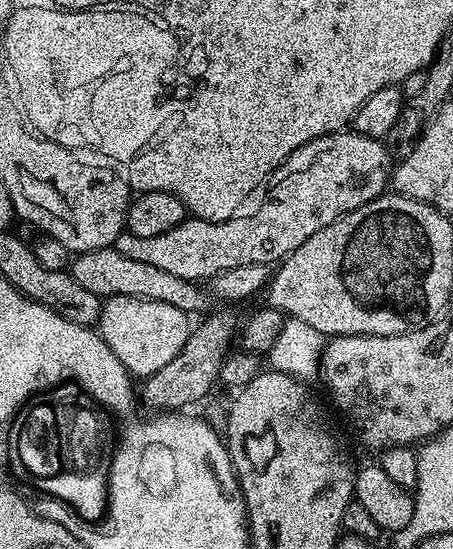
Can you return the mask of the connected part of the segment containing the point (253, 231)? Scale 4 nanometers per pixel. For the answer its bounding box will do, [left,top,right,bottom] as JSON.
[114,132,393,284]

